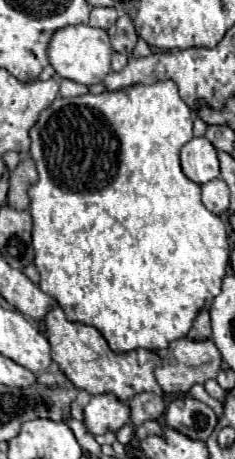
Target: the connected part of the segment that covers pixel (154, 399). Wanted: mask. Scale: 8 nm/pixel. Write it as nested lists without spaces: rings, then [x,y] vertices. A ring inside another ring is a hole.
[[[141,392],[129,400],[131,422],[141,426],[145,420],[159,420],[165,414],[165,396],[155,392]]]

